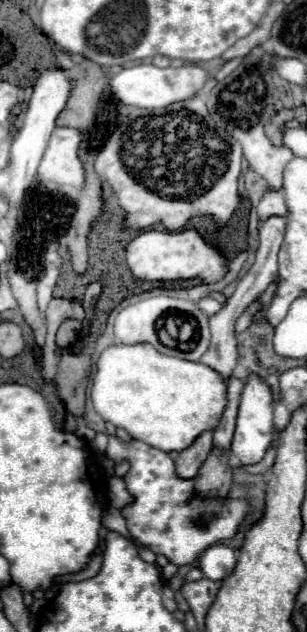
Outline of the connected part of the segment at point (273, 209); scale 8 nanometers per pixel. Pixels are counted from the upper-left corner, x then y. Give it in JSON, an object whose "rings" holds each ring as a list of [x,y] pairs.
{"rings":[[[268,191],[264,195],[264,199],[260,201],[258,205],[258,215],[260,219],[268,219],[268,215],[280,215],[280,217],[286,217],[288,215],[288,207],[286,207],[286,201],[284,199],[278,199],[278,191]]]}

